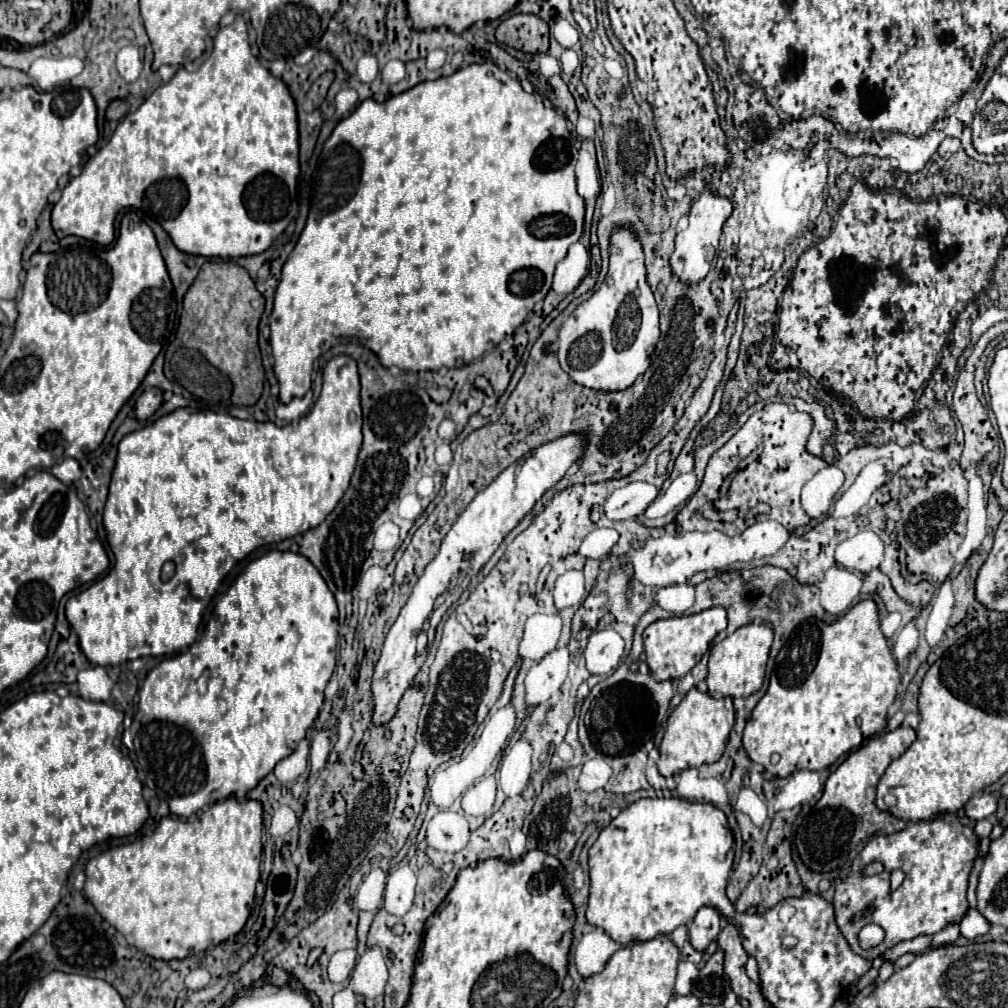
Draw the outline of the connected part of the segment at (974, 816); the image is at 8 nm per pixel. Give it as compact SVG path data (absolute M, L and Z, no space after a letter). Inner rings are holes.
M983 793L983 795L975 795L967 801L965 815L971 821L981 821L981 819L993 815L995 809L997 809L997 797L991 793Z

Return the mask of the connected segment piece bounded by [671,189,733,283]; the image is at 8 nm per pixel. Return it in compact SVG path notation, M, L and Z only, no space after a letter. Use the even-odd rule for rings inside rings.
M705 189L701 193L701 197L697 197L691 203L689 225L687 225L687 229L677 233L675 251L671 255L671 271L673 271L673 275L679 277L681 283L699 283L711 271L713 259L715 259L717 249L719 249L721 229L723 229L725 219L731 215L731 211L733 211L733 203L725 197L713 195L709 189Z

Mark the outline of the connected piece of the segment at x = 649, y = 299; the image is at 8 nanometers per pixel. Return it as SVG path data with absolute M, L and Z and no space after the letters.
M619 227L611 235L609 273L605 281L559 329L559 363L579 385L599 391L621 391L645 373L657 339L659 309L645 277L641 243L637 243L637 235L629 227Z

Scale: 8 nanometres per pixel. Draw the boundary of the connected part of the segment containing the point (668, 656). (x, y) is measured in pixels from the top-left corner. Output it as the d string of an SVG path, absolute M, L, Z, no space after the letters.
M711 607L695 615L669 617L651 623L643 633L645 661L649 665L651 675L657 681L671 681L685 677L709 651L709 645L715 639L715 635L721 633L725 627L727 627L727 613L723 607Z

